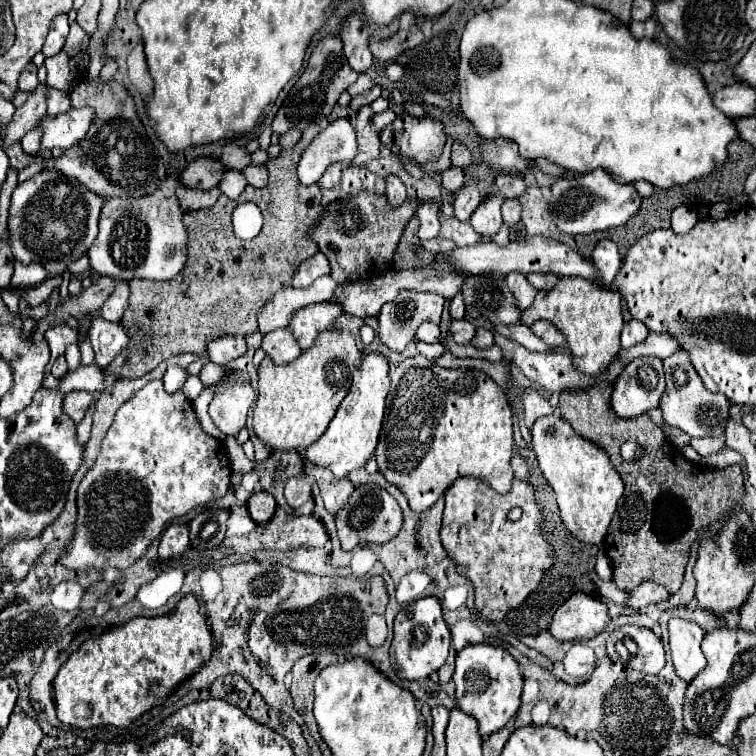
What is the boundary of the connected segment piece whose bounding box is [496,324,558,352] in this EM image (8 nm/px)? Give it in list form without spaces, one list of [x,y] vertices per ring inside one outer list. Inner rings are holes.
[[[498,324],[496,330],[498,330],[502,336],[516,340],[518,344],[522,344],[522,346],[528,348],[528,350],[536,350],[536,352],[554,352],[554,350],[558,350],[558,348],[548,346],[542,338],[538,338],[538,336],[532,332],[532,328],[528,328],[526,324],[514,324],[514,326],[502,326],[502,324]]]

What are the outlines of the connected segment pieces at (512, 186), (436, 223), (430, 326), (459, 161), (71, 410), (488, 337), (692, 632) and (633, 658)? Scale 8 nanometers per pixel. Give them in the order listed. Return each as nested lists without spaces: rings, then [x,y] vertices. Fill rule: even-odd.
[[[498,174],[494,184],[506,198],[520,198],[526,192],[526,182],[518,174]]]
[[[422,204],[418,210],[416,210],[416,216],[420,218],[420,230],[418,230],[418,236],[422,240],[428,240],[428,238],[438,238],[438,232],[440,232],[440,216],[438,216],[438,206],[436,204]]]
[[[422,322],[416,328],[416,340],[422,340],[422,342],[440,342],[440,328],[434,322]]]
[[[454,142],[452,144],[452,166],[466,168],[468,164],[470,164],[470,150],[464,144]]]
[[[74,390],[74,392],[68,392],[68,394],[64,396],[62,410],[64,410],[64,414],[68,414],[68,416],[78,424],[78,422],[84,418],[86,408],[90,406],[90,402],[92,402],[92,400],[94,400],[94,394]]]
[[[478,326],[478,328],[476,328],[476,336],[472,338],[472,344],[474,344],[476,348],[488,348],[488,346],[492,346],[492,342],[494,342],[492,332],[486,330],[486,328],[482,328],[482,326]]]
[[[678,616],[668,620],[668,640],[674,668],[678,676],[686,682],[690,682],[696,674],[704,670],[706,658],[700,648],[702,638],[704,630],[696,622]]]
[[[620,626],[610,632],[606,640],[606,648],[608,648],[608,656],[614,662],[622,662],[626,668],[632,668],[644,674],[658,674],[666,664],[662,642],[650,628]],[[616,648],[628,648],[630,658],[622,660]]]

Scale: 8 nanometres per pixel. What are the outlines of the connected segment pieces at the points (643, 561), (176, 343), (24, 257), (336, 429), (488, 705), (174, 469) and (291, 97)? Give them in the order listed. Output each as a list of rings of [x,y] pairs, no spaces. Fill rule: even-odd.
[[[598,382],[584,390],[560,392],[562,418],[580,432],[584,438],[592,438],[600,448],[610,454],[616,470],[624,480],[624,496],[612,516],[610,528],[628,528],[626,532],[610,532],[606,536],[608,556],[614,562],[614,582],[620,590],[632,590],[640,580],[656,580],[670,594],[674,594],[684,578],[690,546],[696,542],[702,526],[714,520],[724,522],[732,508],[744,494],[742,468],[738,464],[726,468],[708,468],[694,464],[666,440],[662,430],[650,420],[650,416],[620,418],[610,406],[612,388],[608,382]],[[624,442],[636,442],[640,446],[638,460],[626,462],[620,454]],[[618,536],[630,536],[622,548],[616,546]]]
[[[308,126],[302,132],[302,138],[296,142],[296,146],[282,150],[276,158],[268,160],[268,184],[264,188],[254,188],[246,186],[244,192],[240,194],[238,200],[228,200],[226,196],[220,196],[218,202],[212,208],[206,210],[194,210],[184,214],[184,224],[188,228],[188,238],[190,238],[190,254],[188,254],[188,264],[180,276],[164,282],[154,282],[154,280],[130,280],[130,306],[124,312],[122,324],[130,328],[132,324],[140,324],[140,328],[150,328],[152,336],[144,340],[142,344],[128,344],[124,352],[120,352],[112,364],[104,370],[106,374],[112,374],[116,378],[140,378],[146,372],[154,370],[162,360],[168,360],[180,352],[192,352],[202,356],[206,352],[208,336],[216,336],[216,332],[240,332],[242,336],[254,332],[258,328],[256,316],[260,308],[282,288],[290,286],[292,272],[300,266],[302,260],[308,256],[314,256],[318,252],[316,244],[306,238],[306,230],[318,220],[320,216],[320,190],[318,186],[302,186],[298,176],[296,176],[296,164],[304,152],[304,148],[312,142],[312,138],[320,132],[320,126]],[[242,202],[254,202],[264,218],[264,226],[260,234],[252,240],[238,240],[232,230],[232,210],[236,204]]]
[[[42,170],[22,182],[12,194],[8,216],[14,258],[22,264],[42,260],[48,278],[62,274],[68,268],[68,262],[86,254],[96,238],[102,202],[104,198],[84,188],[76,178],[68,178],[56,170]]]
[[[380,352],[364,354],[364,360],[360,368],[354,372],[352,386],[342,400],[342,404],[336,410],[336,416],[330,420],[328,428],[316,440],[306,448],[306,458],[312,464],[326,466],[332,470],[336,478],[348,476],[356,466],[364,466],[370,456],[374,456],[378,432],[382,428],[384,418],[384,398],[390,388],[390,376],[388,376],[388,360]]]
[[[490,644],[464,646],[456,654],[454,682],[456,682],[458,708],[478,720],[482,738],[504,728],[504,724],[514,718],[514,714],[520,706],[522,672],[520,672],[514,656],[500,646],[490,646]]]
[[[152,380],[118,408],[94,466],[82,478],[78,486],[76,536],[72,544],[68,544],[68,552],[60,556],[60,564],[74,570],[88,566],[96,566],[98,570],[114,566],[124,570],[146,552],[150,542],[158,538],[174,518],[194,508],[214,506],[216,500],[228,492],[228,486],[230,460],[228,452],[224,452],[224,444],[200,428],[192,404],[182,390],[168,394],[162,380]]]
[[[334,34],[324,36],[314,46],[314,50],[312,50],[312,54],[308,58],[308,66],[302,72],[300,80],[292,86],[292,90],[288,92],[284,104],[276,112],[274,122],[272,122],[272,130],[278,132],[278,134],[284,134],[288,128],[300,128],[300,130],[304,130],[308,124],[320,124],[320,120],[326,118],[332,112],[338,96],[350,84],[356,82],[356,76],[358,74],[348,66],[348,60],[346,60],[346,56],[342,52],[340,38],[334,36]]]

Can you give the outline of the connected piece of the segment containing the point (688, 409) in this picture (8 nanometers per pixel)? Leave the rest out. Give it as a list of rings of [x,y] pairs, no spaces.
[[[684,350],[674,352],[672,356],[664,358],[664,374],[666,374],[666,390],[660,398],[660,410],[666,420],[666,424],[680,428],[692,438],[700,436],[722,436],[726,422],[728,422],[728,408],[730,402],[724,394],[714,394],[704,388],[700,376],[692,368],[692,362],[688,360],[688,354]]]

